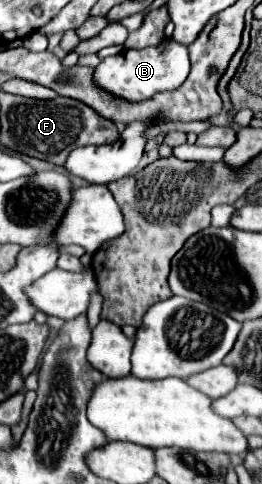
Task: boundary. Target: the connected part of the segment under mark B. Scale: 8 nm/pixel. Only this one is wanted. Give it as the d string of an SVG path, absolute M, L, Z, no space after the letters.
M166 39L158 47L146 47L140 51L126 49L118 55L102 59L100 65L94 67L92 81L94 81L94 87L98 87L114 97L138 103L138 101L150 99L158 91L172 91L172 89L180 87L184 83L184 79L188 77L188 73L190 73L188 47Z

